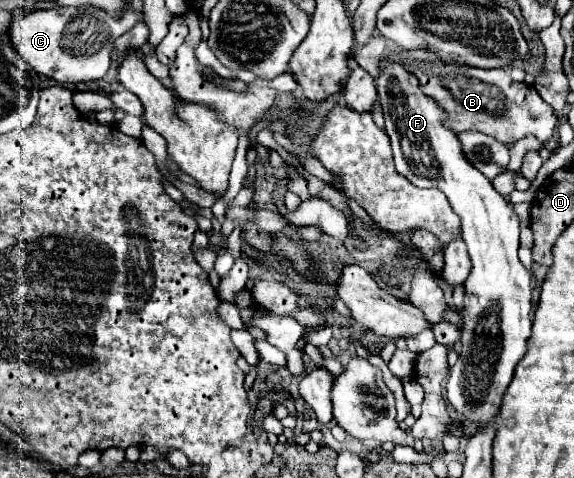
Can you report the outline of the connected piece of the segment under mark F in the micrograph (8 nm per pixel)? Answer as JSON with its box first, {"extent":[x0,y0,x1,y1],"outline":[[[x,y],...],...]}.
{"extent":[377,60,531,430],"outline":[[[383,60],[383,68],[377,78],[377,92],[379,92],[379,102],[381,102],[385,124],[387,124],[387,134],[391,138],[397,172],[419,188],[437,186],[439,190],[443,190],[453,212],[461,218],[461,238],[467,244],[473,270],[465,282],[459,360],[449,372],[449,380],[445,384],[445,400],[455,410],[457,422],[473,422],[481,430],[489,426],[489,422],[495,422],[501,400],[503,400],[503,392],[507,390],[513,378],[515,366],[525,356],[527,340],[531,336],[531,272],[521,264],[517,256],[519,218],[513,206],[493,188],[491,180],[485,178],[479,170],[475,170],[465,160],[455,132],[443,126],[447,114],[431,98],[427,98],[421,92],[419,82],[413,74],[409,74],[399,64],[391,64]]]}

